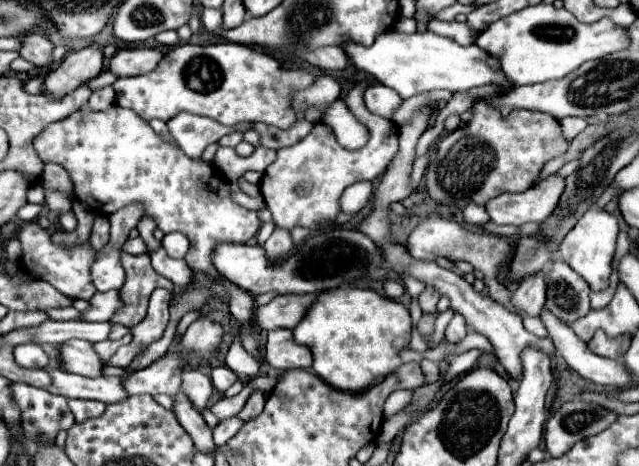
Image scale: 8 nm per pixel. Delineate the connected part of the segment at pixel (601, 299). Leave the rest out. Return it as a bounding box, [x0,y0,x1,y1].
[591,271,619,309]

